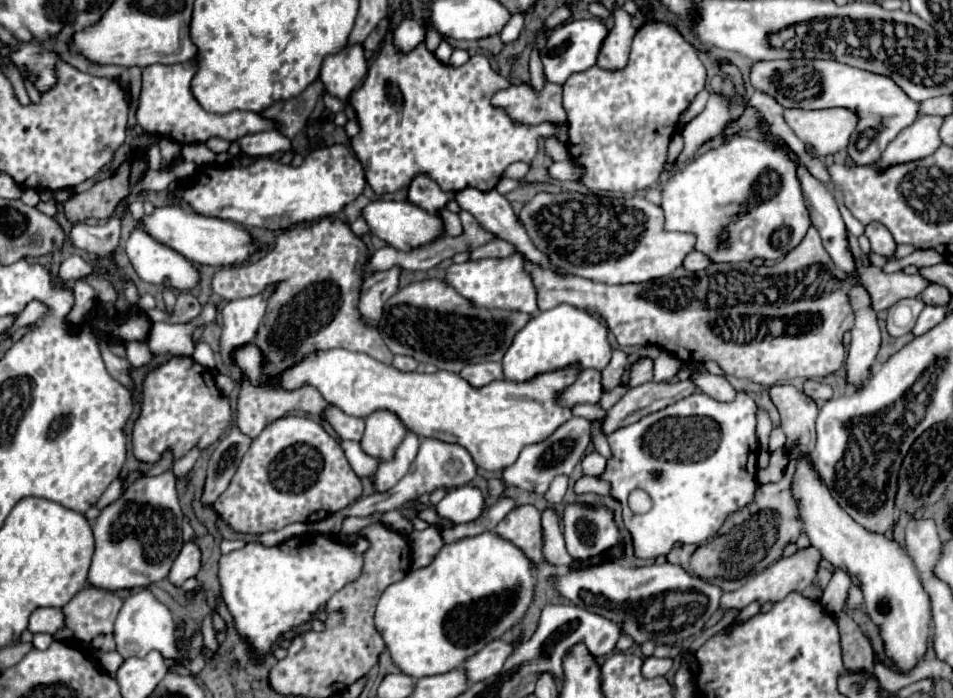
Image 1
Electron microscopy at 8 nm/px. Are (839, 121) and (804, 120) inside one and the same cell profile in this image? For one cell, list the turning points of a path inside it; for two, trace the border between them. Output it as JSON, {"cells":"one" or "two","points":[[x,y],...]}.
{"cells":"one","points":[[821,121]]}

